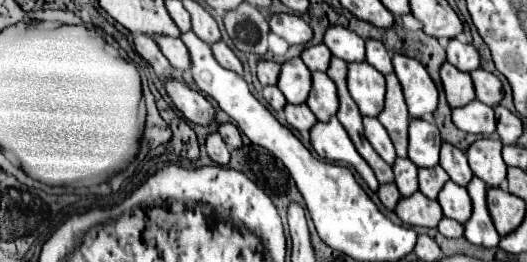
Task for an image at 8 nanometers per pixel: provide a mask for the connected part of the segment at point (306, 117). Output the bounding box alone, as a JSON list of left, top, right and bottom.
[283,104,317,132]

